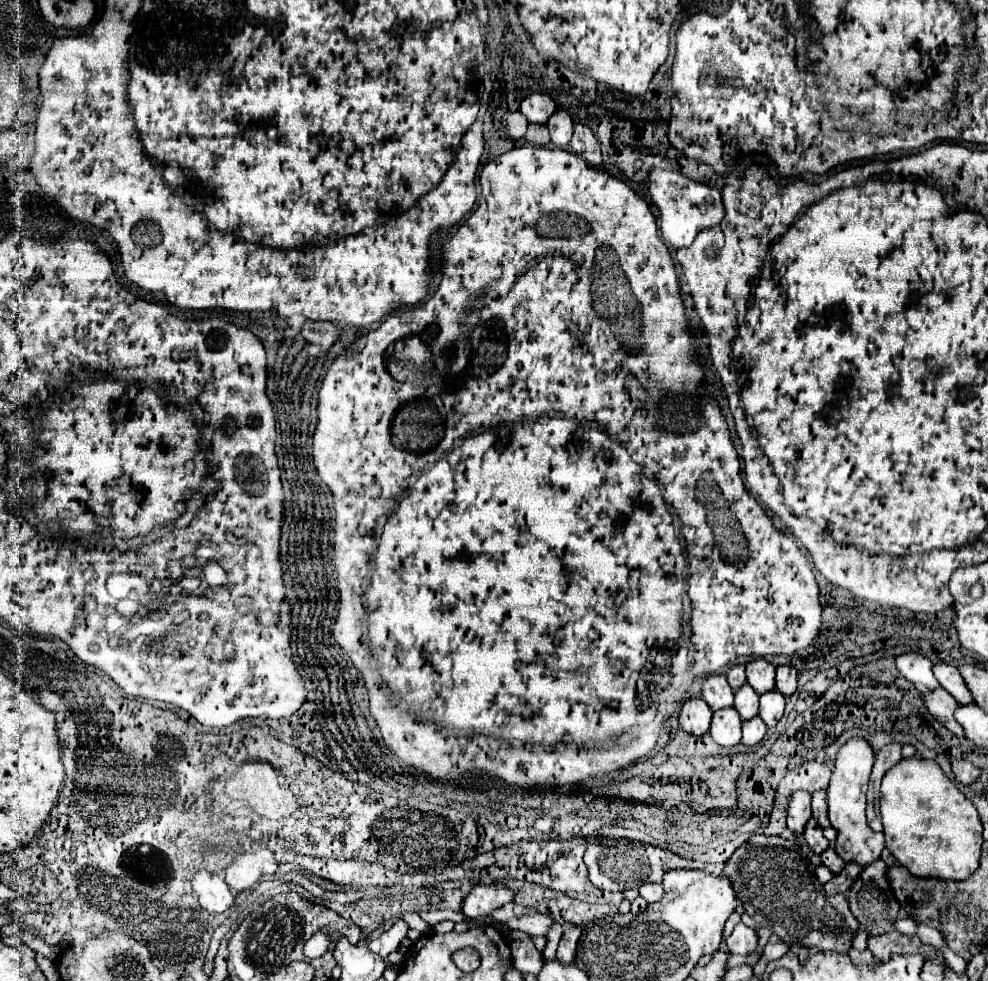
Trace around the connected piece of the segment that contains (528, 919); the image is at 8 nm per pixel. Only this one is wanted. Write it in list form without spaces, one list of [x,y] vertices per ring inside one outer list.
[[[525,915],[525,917],[513,917],[511,921],[507,921],[507,925],[511,929],[519,929],[527,935],[541,935],[545,937],[553,925],[553,919],[549,915]]]

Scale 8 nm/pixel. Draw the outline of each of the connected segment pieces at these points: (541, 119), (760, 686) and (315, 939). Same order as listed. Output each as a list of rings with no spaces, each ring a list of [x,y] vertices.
[[[533,93],[529,95],[523,103],[521,103],[521,113],[527,117],[529,123],[539,123],[545,125],[547,119],[555,113],[555,103],[549,95],[541,95],[541,93]]]
[[[755,659],[747,663],[747,683],[759,693],[775,689],[775,667],[765,659]]]
[[[317,931],[307,943],[305,943],[305,955],[315,959],[319,955],[323,955],[327,951],[327,945],[329,945],[329,937],[323,933],[323,931]]]

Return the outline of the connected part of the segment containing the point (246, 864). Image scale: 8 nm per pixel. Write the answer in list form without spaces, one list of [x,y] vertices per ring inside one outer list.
[[[261,849],[255,853],[245,853],[235,859],[233,865],[227,867],[227,885],[233,893],[243,893],[261,881],[263,875],[273,875],[277,871],[277,863],[271,851]]]

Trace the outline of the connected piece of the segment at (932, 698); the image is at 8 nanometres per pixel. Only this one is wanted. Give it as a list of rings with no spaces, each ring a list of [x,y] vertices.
[[[939,687],[939,689],[935,689],[935,691],[927,693],[927,695],[923,695],[923,699],[925,699],[925,705],[927,705],[929,713],[931,713],[937,721],[941,721],[953,735],[965,737],[965,731],[961,729],[961,725],[957,725],[957,721],[955,721],[955,717],[953,717],[955,709],[961,707],[959,701],[953,701],[953,695],[949,695],[945,689]]]

